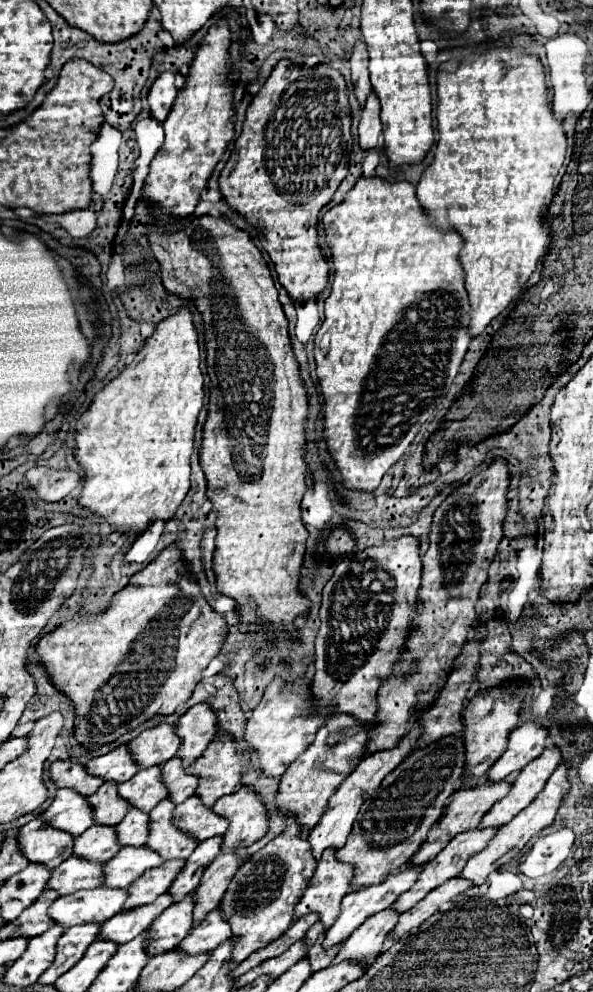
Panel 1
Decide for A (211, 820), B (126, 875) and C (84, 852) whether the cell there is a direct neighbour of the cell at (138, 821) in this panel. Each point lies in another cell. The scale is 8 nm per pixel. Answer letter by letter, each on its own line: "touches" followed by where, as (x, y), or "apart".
A: apart
B: touches (132, 846)
C: touches (115, 837)

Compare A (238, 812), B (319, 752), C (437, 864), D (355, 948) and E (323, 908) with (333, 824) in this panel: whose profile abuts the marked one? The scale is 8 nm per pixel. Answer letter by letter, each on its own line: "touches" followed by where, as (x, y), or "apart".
A: apart
B: touches (331, 795)
C: apart
D: apart
E: touches (326, 850)

